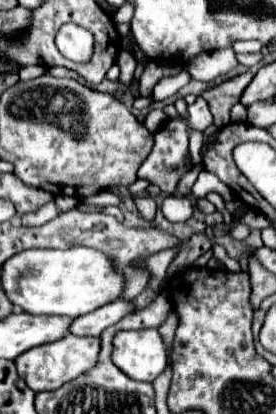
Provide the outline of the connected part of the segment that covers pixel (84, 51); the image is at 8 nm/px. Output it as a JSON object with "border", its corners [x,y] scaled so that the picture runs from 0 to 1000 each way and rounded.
{"border":[[[236,58],[214,77],[207,77],[207,97],[199,97],[214,126],[272,150],[301,150],[330,140],[337,126],[337,92],[308,68],[286,68],[272,58]]]}

